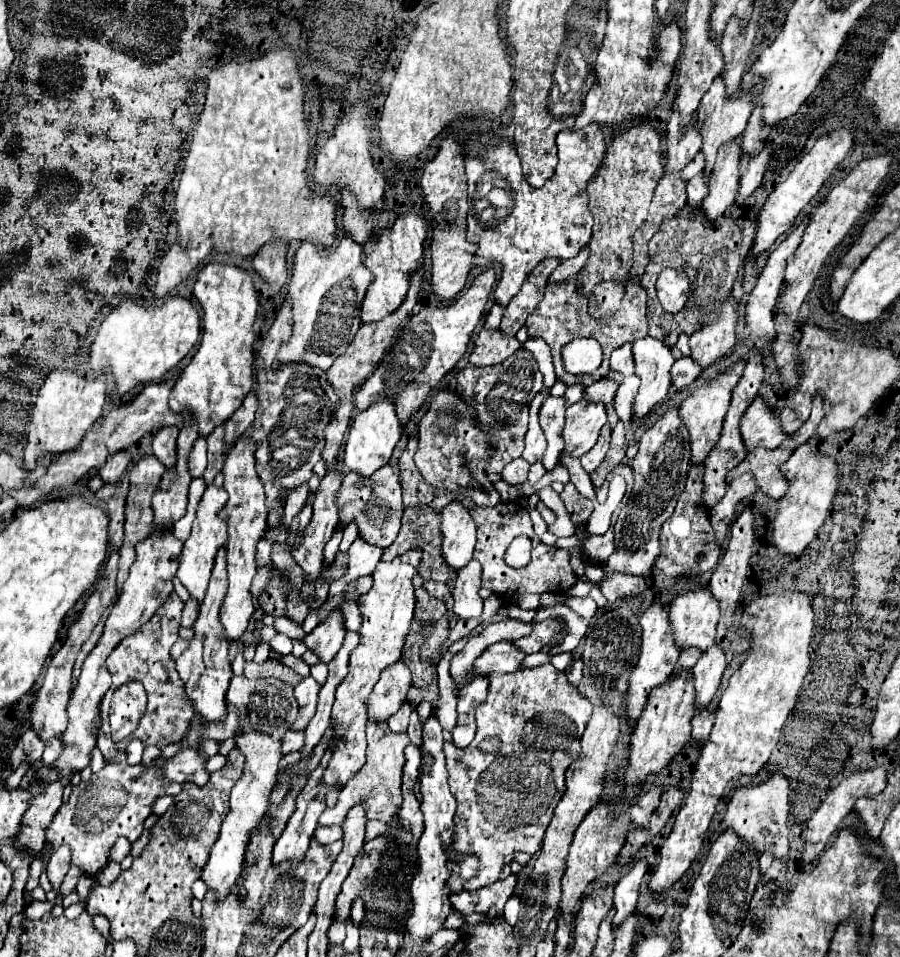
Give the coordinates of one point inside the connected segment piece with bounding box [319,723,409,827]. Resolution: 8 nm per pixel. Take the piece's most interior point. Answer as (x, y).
(379, 784)

